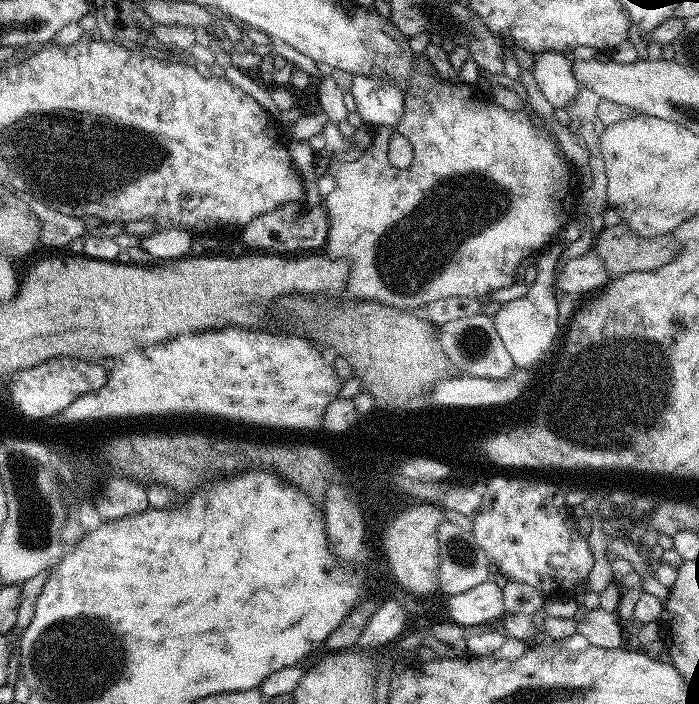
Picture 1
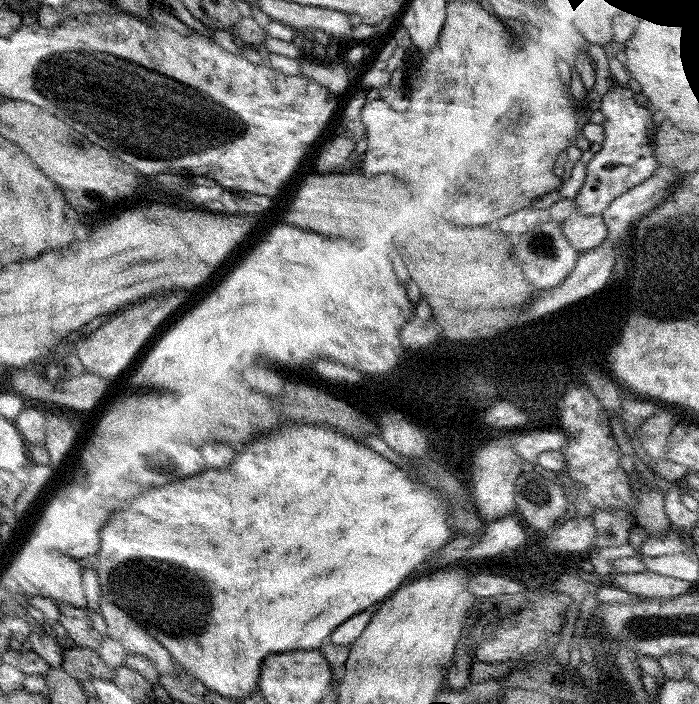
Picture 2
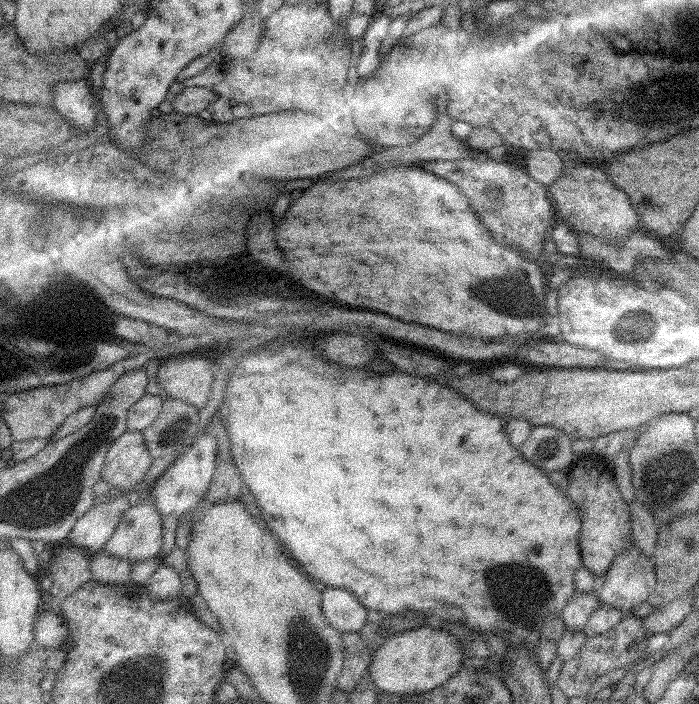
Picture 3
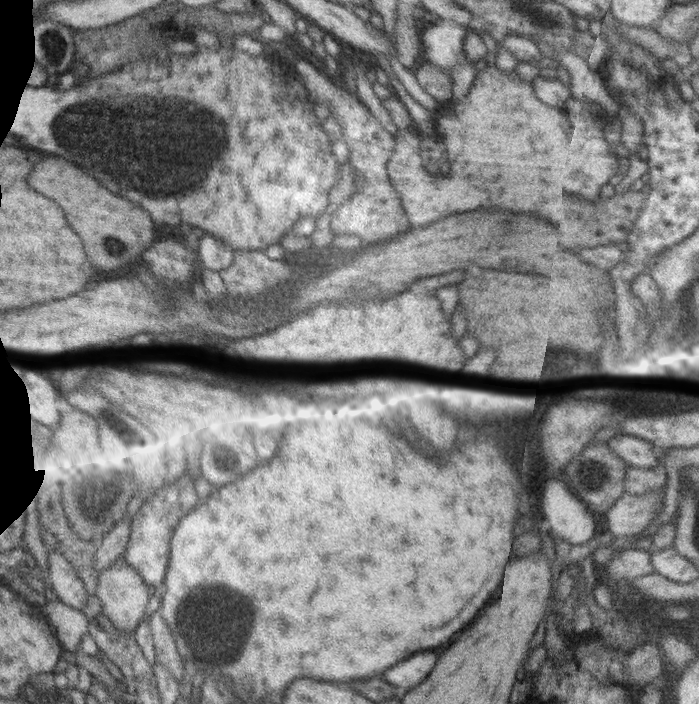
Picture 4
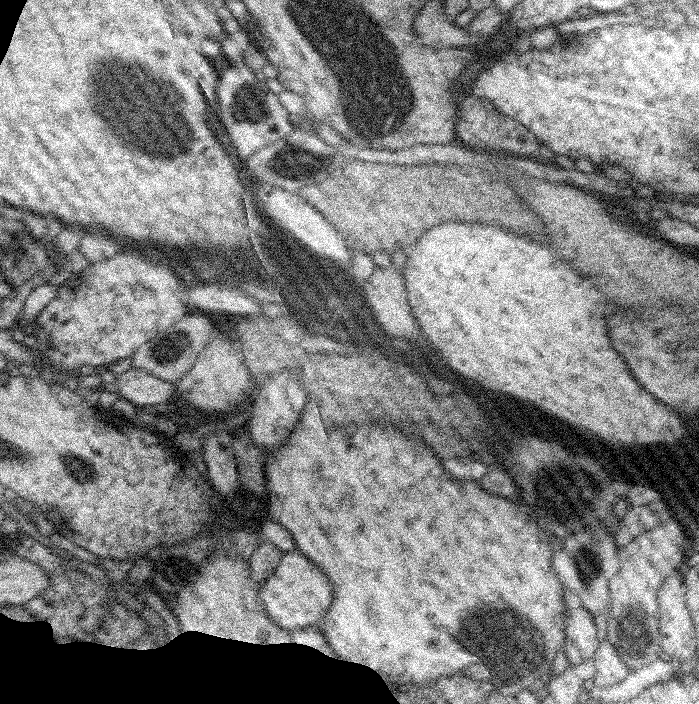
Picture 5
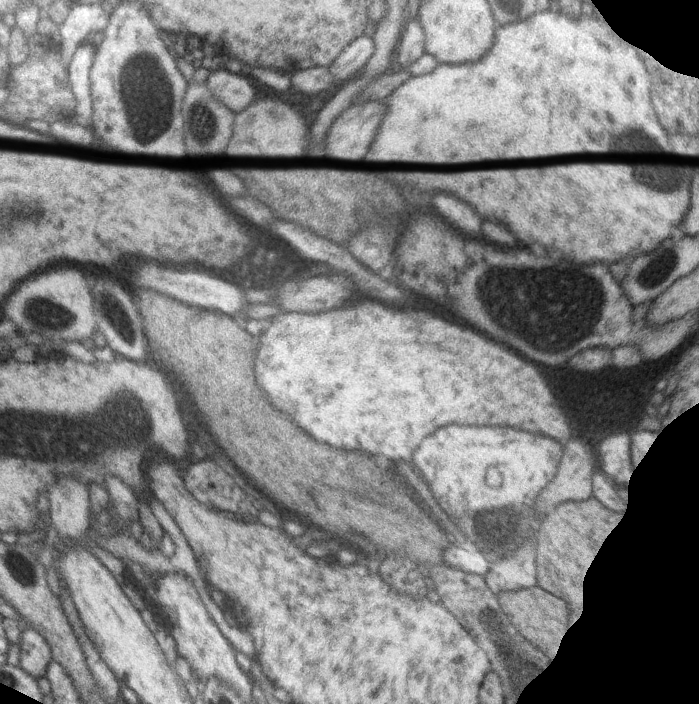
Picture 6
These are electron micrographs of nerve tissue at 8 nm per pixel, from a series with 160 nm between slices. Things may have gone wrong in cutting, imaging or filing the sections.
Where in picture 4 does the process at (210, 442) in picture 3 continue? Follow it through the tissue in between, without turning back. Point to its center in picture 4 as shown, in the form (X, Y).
(570, 520)

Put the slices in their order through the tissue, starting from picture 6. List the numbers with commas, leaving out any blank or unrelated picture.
6, 5, 1, 2, 4, 3

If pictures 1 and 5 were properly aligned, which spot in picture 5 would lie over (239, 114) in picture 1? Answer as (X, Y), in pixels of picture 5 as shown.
(592, 49)

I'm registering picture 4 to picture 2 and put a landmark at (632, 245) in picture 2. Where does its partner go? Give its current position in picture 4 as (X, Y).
(677, 305)

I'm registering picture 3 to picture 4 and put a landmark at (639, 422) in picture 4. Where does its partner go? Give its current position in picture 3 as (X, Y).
(146, 392)

